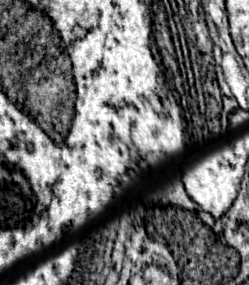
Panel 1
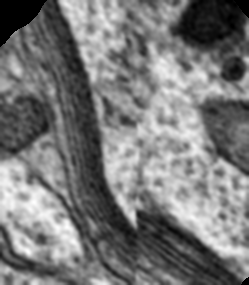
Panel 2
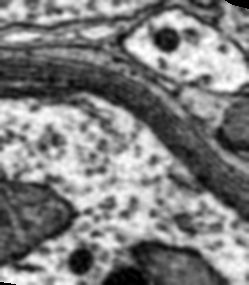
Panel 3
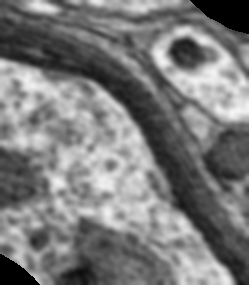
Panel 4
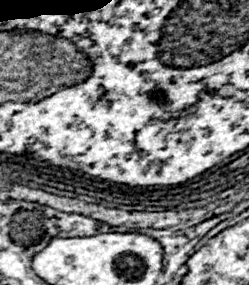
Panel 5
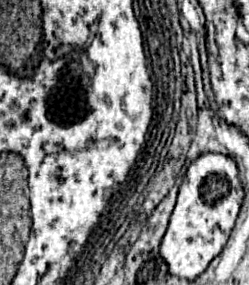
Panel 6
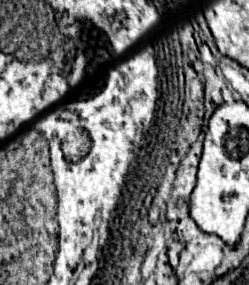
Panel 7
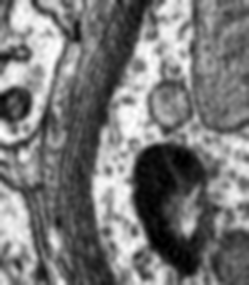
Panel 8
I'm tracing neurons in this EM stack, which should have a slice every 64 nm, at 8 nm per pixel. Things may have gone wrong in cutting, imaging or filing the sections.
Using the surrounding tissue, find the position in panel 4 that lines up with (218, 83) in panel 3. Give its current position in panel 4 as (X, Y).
(221, 106)

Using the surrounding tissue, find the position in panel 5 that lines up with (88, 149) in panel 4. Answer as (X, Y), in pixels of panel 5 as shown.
(134, 130)

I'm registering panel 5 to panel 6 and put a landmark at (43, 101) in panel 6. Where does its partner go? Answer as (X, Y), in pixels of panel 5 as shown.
(153, 75)

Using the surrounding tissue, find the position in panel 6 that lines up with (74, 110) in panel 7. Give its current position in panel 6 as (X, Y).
(60, 140)

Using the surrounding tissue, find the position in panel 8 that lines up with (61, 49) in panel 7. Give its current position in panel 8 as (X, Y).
(203, 231)

